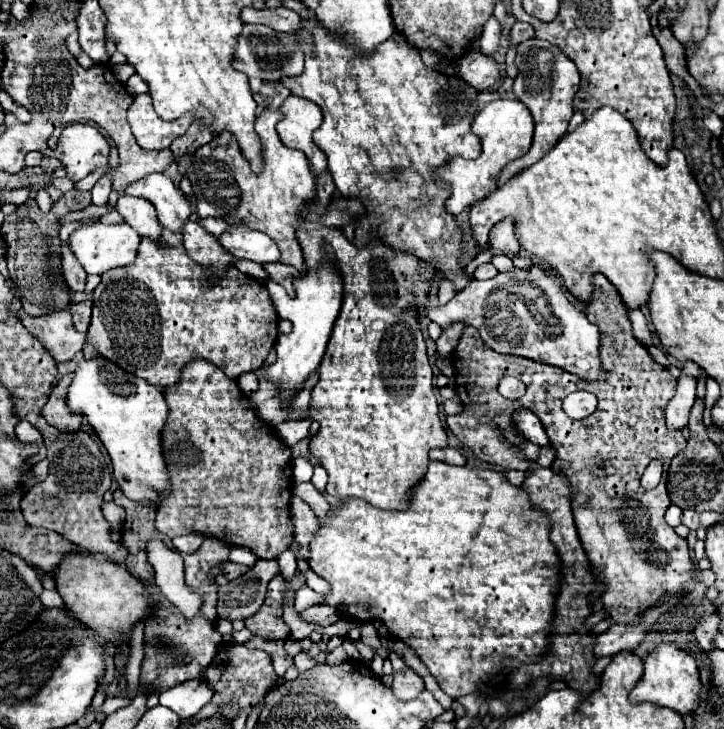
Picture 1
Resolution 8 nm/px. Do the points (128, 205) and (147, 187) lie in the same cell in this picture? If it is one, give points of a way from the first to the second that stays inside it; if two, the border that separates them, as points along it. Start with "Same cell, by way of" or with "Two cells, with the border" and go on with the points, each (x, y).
Two cells, with the border (124, 193), (126, 193), (128, 196), (140, 197), (148, 200), (148, 202), (151, 202), (154, 205), (155, 211), (157, 212), (159, 223), (163, 227)

